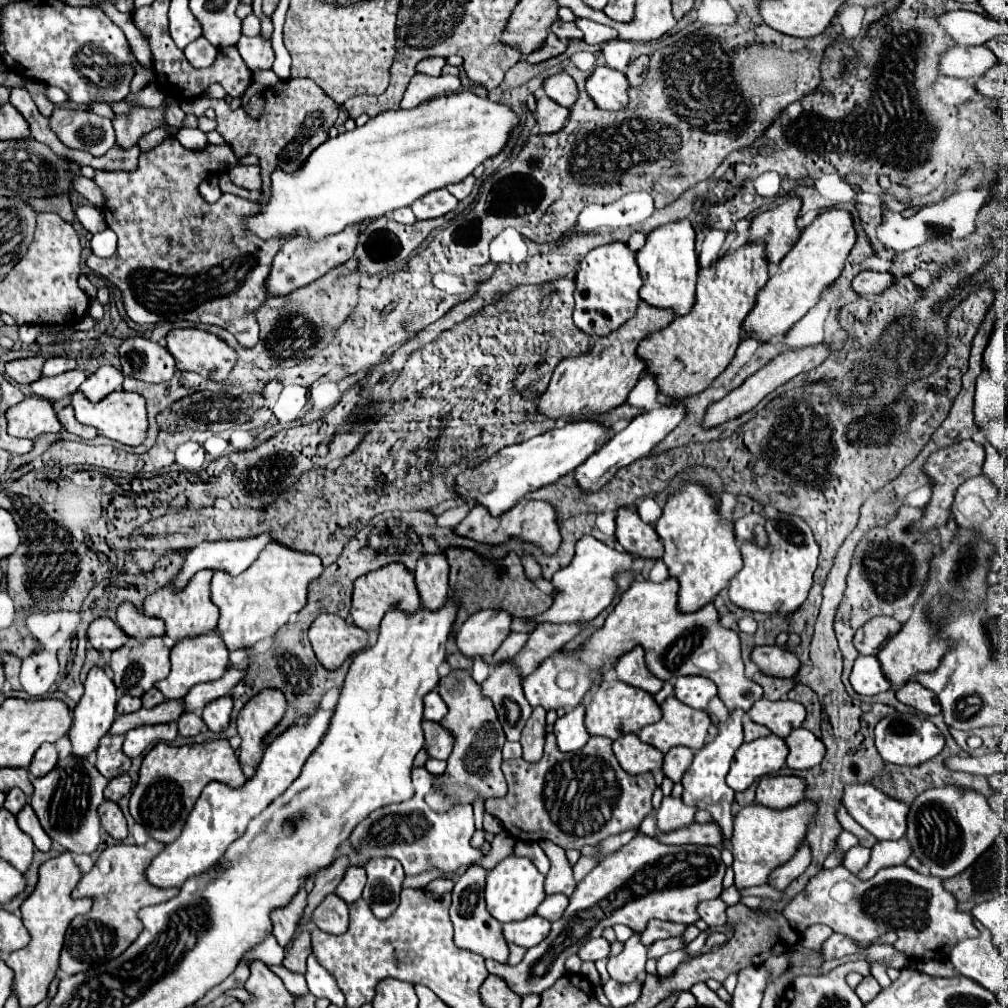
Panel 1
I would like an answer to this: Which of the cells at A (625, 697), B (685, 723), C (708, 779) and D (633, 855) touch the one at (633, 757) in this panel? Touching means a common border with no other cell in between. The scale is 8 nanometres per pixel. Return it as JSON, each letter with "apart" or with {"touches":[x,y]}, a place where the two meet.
{"A":{"touches":[624,735]},"B":{"touches":[649,744]},"C":"apart","D":"apart"}

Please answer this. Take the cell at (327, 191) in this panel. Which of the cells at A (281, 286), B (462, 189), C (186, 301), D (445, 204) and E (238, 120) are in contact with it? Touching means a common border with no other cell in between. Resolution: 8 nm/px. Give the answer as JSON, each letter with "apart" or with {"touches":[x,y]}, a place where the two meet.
{"A":{"touches":[330,234]},"B":{"touches":[459,180]},"C":{"touches":[257,234]},"D":{"touches":[428,193]},"E":{"touches":[291,172]}}

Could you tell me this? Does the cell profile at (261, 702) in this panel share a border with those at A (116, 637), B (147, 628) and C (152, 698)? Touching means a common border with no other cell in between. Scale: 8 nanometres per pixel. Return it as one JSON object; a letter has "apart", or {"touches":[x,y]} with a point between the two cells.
{"A":"apart","B":"apart","C":"apart"}

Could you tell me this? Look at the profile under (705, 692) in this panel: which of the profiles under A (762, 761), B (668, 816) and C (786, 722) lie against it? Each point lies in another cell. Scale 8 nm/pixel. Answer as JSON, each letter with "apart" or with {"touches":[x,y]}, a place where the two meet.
{"A":"apart","B":"apart","C":"apart"}

